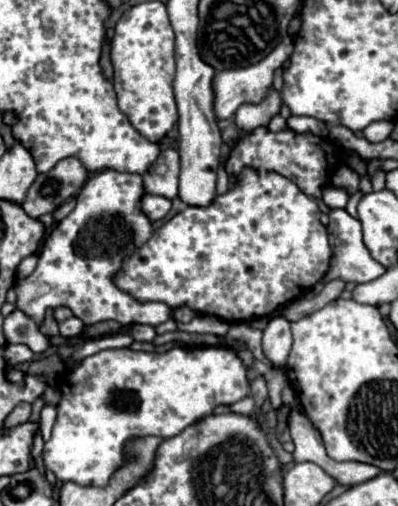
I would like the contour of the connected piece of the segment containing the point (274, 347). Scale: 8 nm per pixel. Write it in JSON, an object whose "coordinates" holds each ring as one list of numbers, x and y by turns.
{"coordinates":[[275,317,263,329,263,353,275,369,283,371,287,355,291,351,291,323,283,317]]}

